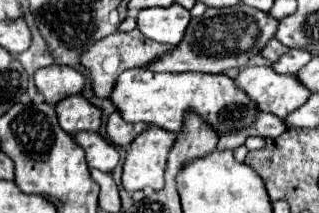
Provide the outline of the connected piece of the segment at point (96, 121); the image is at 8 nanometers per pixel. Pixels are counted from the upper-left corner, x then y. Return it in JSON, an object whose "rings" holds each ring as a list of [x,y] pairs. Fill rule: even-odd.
{"rings":[[[71,95],[55,105],[57,121],[63,131],[75,135],[79,131],[97,133],[101,127],[101,111],[81,95]]]}

